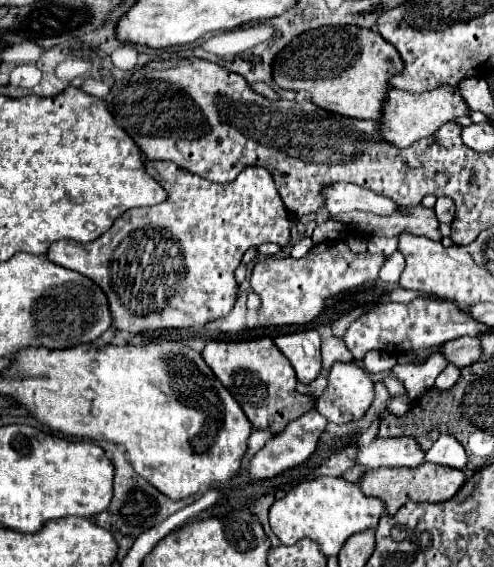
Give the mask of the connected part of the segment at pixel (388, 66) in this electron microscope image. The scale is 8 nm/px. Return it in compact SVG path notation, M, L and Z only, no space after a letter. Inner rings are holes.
M321 26L291 40L273 60L281 90L309 92L311 102L347 118L377 120L389 78L403 70L399 52L379 32L359 26Z

